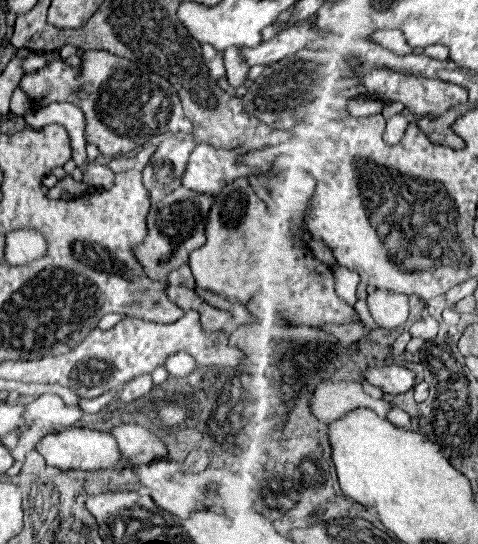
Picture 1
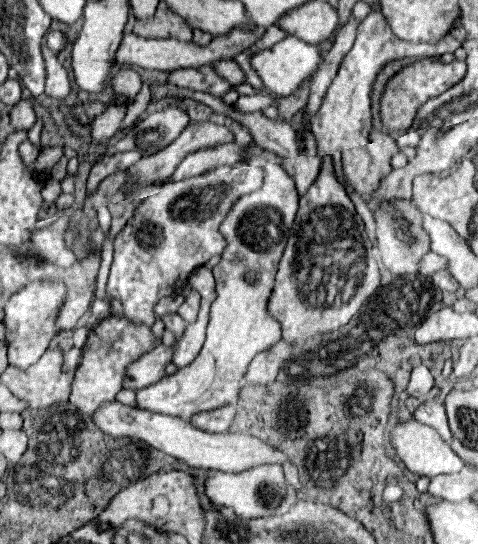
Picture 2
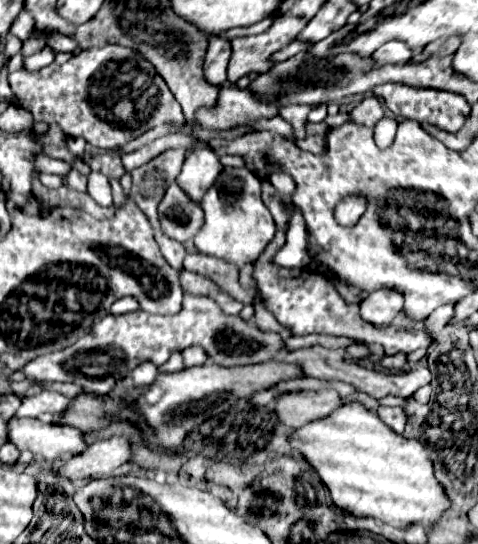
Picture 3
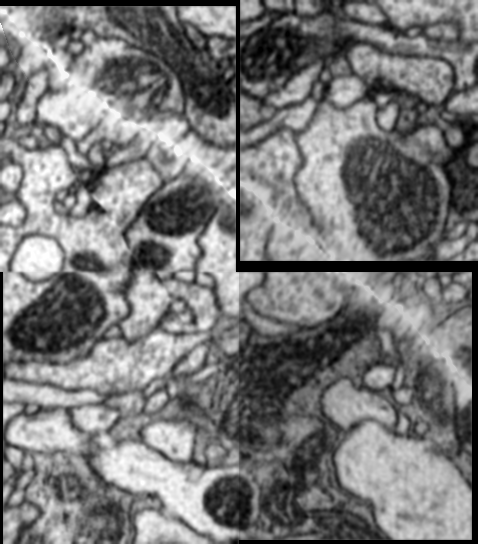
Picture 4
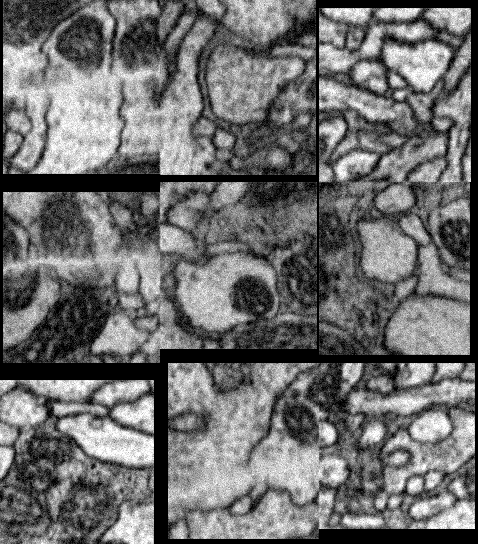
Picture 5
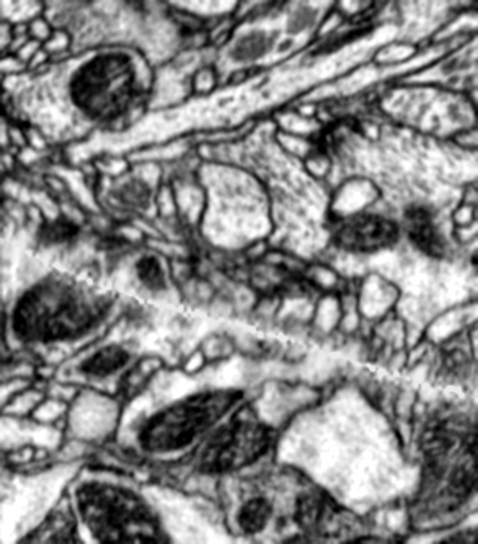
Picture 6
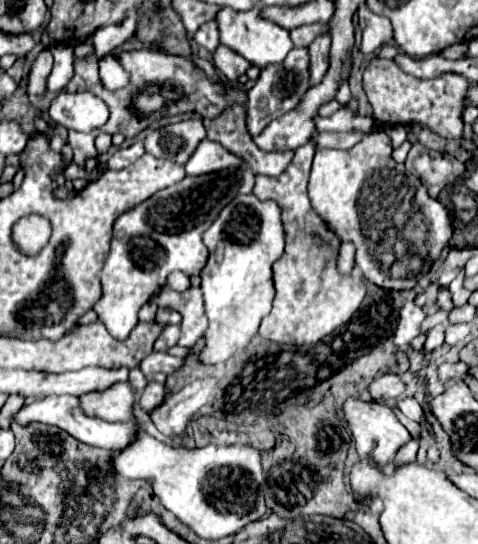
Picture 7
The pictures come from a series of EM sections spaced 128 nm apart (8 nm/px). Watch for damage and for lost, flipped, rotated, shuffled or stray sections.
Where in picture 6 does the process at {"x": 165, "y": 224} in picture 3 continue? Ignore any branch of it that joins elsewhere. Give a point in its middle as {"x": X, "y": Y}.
{"x": 167, "y": 205}

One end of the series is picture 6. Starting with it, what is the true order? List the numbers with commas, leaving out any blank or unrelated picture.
6, 3, 1, 4, 7, 5, 2

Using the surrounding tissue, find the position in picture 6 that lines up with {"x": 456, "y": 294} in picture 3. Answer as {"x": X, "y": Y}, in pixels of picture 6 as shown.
{"x": 450, "y": 292}

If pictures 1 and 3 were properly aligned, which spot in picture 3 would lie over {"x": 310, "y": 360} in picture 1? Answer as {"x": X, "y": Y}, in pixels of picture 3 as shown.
{"x": 309, "y": 367}

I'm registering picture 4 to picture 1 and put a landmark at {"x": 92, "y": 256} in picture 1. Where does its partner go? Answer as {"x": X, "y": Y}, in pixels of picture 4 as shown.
{"x": 102, "y": 270}

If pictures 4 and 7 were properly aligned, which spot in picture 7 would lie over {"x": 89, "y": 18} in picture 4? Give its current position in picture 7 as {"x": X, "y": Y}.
{"x": 105, "y": 28}

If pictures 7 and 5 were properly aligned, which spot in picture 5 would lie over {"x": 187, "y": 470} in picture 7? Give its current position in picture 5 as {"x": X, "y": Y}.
{"x": 192, "y": 273}

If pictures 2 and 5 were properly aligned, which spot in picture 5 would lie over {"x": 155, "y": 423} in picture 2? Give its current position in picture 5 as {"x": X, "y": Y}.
{"x": 144, "y": 441}

